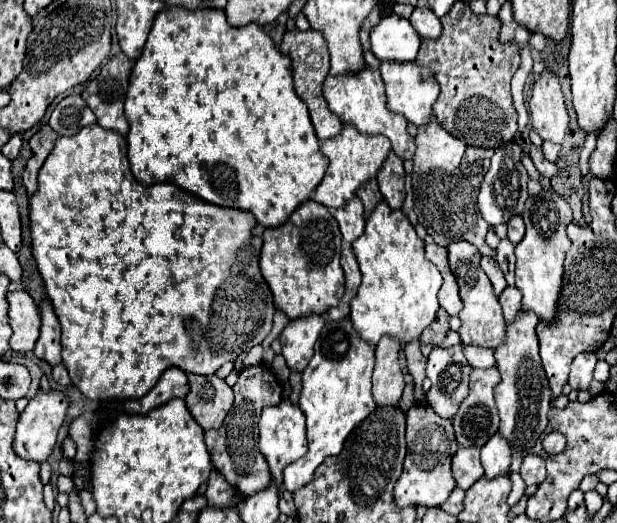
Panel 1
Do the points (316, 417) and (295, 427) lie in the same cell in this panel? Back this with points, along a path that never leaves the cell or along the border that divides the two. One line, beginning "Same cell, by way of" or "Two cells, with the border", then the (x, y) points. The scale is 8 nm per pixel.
Two cells, with the border (283, 489), (284, 469), (289, 464), (299, 461), (308, 450), (306, 420), (298, 405)

